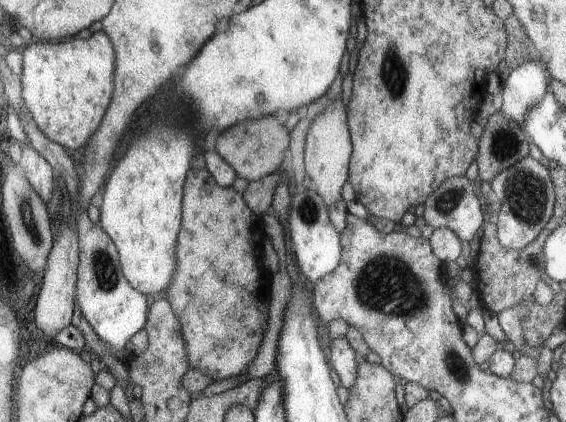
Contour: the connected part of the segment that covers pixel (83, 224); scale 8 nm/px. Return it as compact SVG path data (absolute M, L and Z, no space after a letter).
M86 210L76 216L76 228L79 249L77 280L74 286L75 305L102 342L123 352L130 337L145 325L150 299L128 284L122 274L117 248L112 239L99 225L90 221Z

